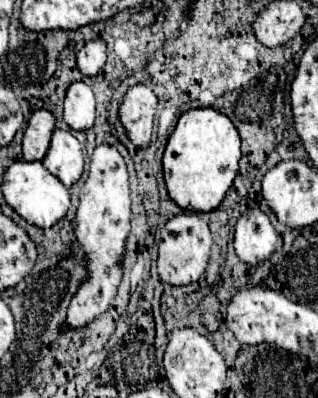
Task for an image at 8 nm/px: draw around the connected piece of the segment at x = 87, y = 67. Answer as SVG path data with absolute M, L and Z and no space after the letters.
M95 39L87 43L79 53L77 53L77 67L85 77L95 77L99 69L105 65L107 59L107 47L105 41Z

